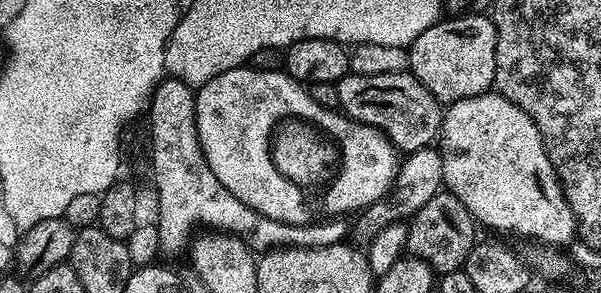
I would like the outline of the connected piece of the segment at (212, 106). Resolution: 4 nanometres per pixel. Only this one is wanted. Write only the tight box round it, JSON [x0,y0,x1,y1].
[195,65,398,223]

